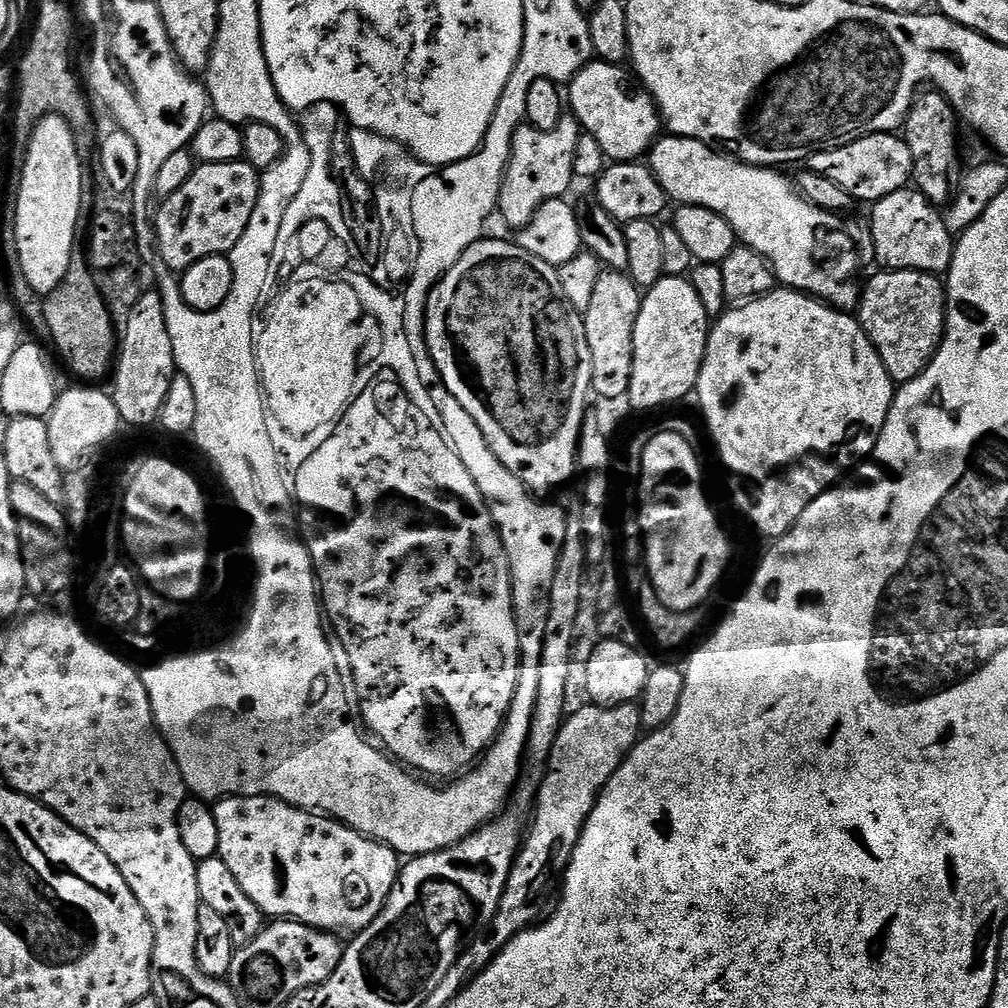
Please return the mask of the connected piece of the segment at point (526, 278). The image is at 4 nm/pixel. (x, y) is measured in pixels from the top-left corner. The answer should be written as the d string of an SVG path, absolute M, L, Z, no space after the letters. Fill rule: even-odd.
M481 238L471 244L454 262L454 266L434 285L428 294L428 304L424 308L424 341L428 343L428 352L432 361L440 372L442 382L458 402L462 402L462 410L478 422L490 450L518 478L527 486L529 492L552 492L560 488L572 475L578 472L578 449L580 447L580 427L586 415L584 407L588 404L588 396L592 392L592 363L590 362L590 342L586 342L584 333L584 317L574 306L570 306L566 294L562 291L562 282L557 265L542 262L542 258L534 258L530 250L522 250L519 243L508 240L488 240Z

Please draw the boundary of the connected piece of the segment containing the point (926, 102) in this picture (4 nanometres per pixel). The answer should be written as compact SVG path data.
M924 90L913 100L902 125L902 139L910 146L912 180L931 204L948 206L961 184L960 148L956 145L958 113L948 99L935 90Z

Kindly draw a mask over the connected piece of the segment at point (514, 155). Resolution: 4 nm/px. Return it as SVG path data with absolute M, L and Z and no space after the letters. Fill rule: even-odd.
M566 114L554 130L538 130L525 122L514 134L504 181L500 187L498 216L513 230L525 228L534 214L546 202L567 197L568 187L574 182L574 154L582 133L575 116Z

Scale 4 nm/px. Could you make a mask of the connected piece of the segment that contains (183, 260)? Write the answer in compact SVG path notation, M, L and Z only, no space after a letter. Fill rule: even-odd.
M243 159L193 167L186 183L163 197L164 205L155 209L156 251L162 264L174 274L183 274L202 258L231 253L258 206L259 193L260 172Z

